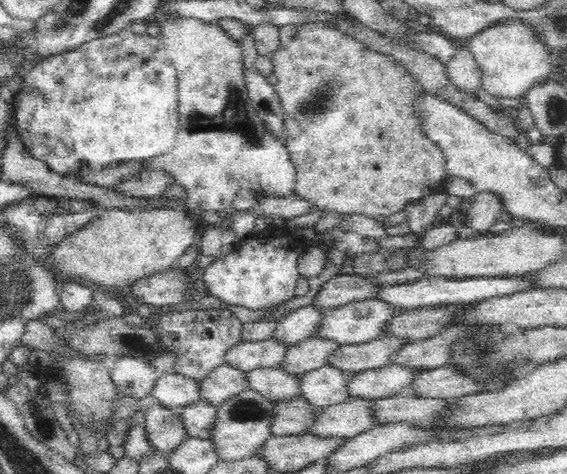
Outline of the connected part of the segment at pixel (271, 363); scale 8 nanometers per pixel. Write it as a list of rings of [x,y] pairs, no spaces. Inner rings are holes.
[[[273,337],[260,341],[242,341],[236,344],[232,350],[226,354],[227,364],[239,369],[240,371],[251,372],[257,369],[278,368],[286,357],[288,348],[293,345],[288,345],[283,341],[278,341]]]

